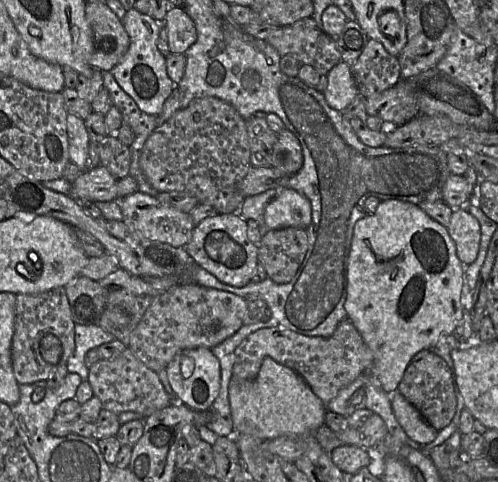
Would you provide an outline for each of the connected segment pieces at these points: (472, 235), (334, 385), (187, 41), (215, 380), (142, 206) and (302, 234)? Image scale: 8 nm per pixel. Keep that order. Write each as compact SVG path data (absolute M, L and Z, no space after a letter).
M465 208L455 209L447 230L455 243L459 260L464 265L472 264L480 249L481 230L478 220Z
M348 319L342 320L329 337L312 337L285 327L263 328L248 335L236 348L233 366L235 380L254 380L266 357L296 371L322 400L325 406L339 391L373 365L373 354L361 334Z
M171 6L165 17L168 45L171 54L185 54L197 40L196 27L182 7Z
M183 349L175 355L165 370L173 391L186 406L195 411L210 410L221 389L220 362L211 349Z
M137 191L119 199L123 221L134 231L149 240L158 241L174 247L185 247L192 238L195 224L189 213L172 206L164 205L155 197Z
M287 227L269 230L258 243L258 263L277 284L289 283L308 250L307 229Z

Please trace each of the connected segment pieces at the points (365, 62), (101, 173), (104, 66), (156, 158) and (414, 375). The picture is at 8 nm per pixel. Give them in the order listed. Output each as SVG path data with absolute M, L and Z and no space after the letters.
M372 39L368 40L351 70L358 93L364 98L378 95L402 79L398 58Z
M103 166L88 168L71 183L69 195L76 201L109 202L117 199L117 179Z
M86 2L85 14L93 31L94 42L88 62L94 69L111 72L129 48L129 35L106 3Z
M195 98L149 135L139 166L149 184L159 192L185 192L194 196L199 204L212 206L218 214L238 213L245 199L240 192L240 183L252 167L245 119L232 105L219 98Z
M431 352L418 361L411 361L398 385L400 392L438 432L452 421L457 399L452 385L452 374L446 362Z

